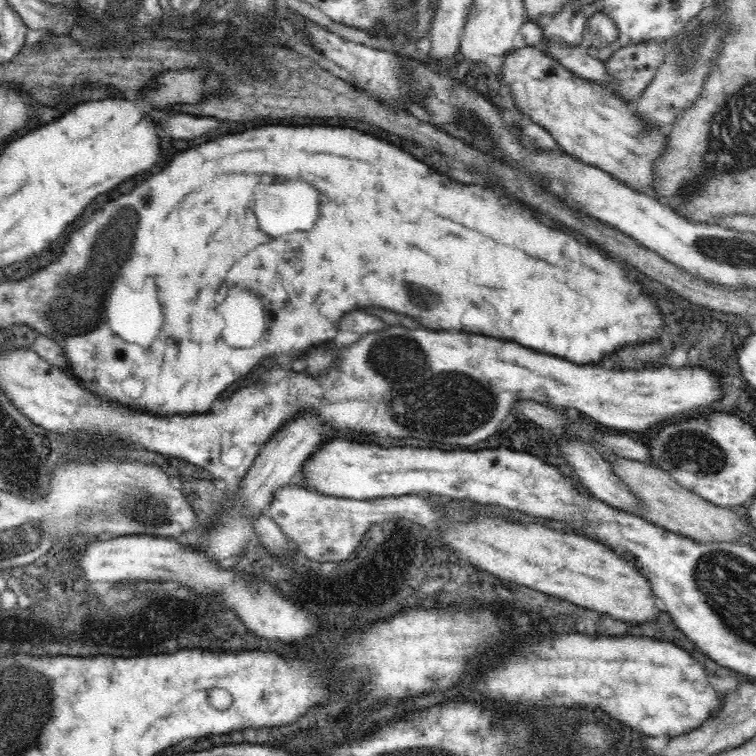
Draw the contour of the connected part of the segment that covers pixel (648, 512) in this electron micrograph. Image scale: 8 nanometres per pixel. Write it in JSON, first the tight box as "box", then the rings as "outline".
{"box":[607,454,745,543],"outline":[[[616,454],[616,458],[611,456],[607,461],[616,476],[622,479],[624,484],[630,487],[632,493],[638,496],[638,501],[640,501],[638,511],[644,509],[644,512],[638,516],[647,521],[678,535],[689,536],[698,542],[737,543],[738,536],[745,534],[745,532],[736,530],[736,522],[739,520],[738,514],[734,514],[730,508],[708,502],[694,491],[678,485],[670,473],[664,469],[654,464],[628,460],[618,454]]]}

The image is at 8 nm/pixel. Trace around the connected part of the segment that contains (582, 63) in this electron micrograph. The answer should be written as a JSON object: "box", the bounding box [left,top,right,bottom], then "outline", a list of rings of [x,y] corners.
{"box":[545,42,611,84],"outline":[[[550,42],[545,52],[558,59],[568,70],[575,75],[584,77],[591,81],[602,84],[610,84],[611,76],[607,74],[605,62],[588,54],[588,48],[580,46],[569,46],[568,44],[553,44]]]}

